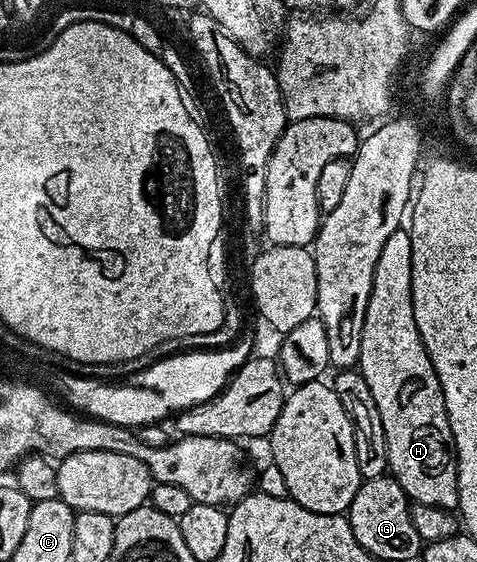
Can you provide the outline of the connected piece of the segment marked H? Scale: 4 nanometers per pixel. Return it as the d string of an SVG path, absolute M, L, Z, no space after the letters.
M404 227L397 228L375 262L375 278L371 286L371 298L367 302L367 318L363 318L363 350L359 370L371 386L375 406L379 406L379 418L383 418L383 430L387 438L389 472L403 486L413 504L439 506L450 510L457 508L457 454L453 451L451 422L447 418L447 406L439 378L433 369L431 358L421 341L415 326L415 310L411 294L411 238Z

